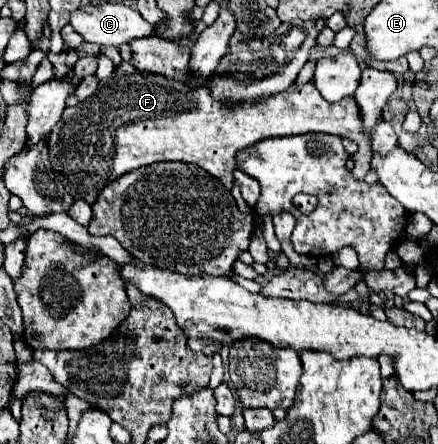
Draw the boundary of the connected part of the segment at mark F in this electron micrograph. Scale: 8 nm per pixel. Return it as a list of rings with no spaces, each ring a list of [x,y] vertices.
[[[127,74],[127,76],[111,76],[101,80],[99,90],[89,96],[85,102],[71,106],[63,112],[61,122],[49,134],[49,152],[53,168],[59,170],[59,176],[69,190],[71,196],[81,196],[85,202],[93,204],[97,194],[109,186],[113,180],[123,176],[129,170],[139,166],[155,164],[155,162],[187,162],[195,164],[215,178],[219,178],[227,188],[233,186],[233,170],[237,164],[237,154],[255,142],[277,136],[297,136],[307,132],[325,133],[351,138],[359,144],[359,160],[355,162],[353,176],[365,178],[369,172],[369,138],[365,138],[365,130],[361,130],[361,116],[357,114],[357,102],[353,98],[345,98],[337,104],[325,102],[313,82],[293,84],[289,90],[281,94],[273,94],[273,98],[265,98],[265,102],[243,102],[241,106],[225,106],[219,98],[211,96],[207,84],[189,86],[179,80],[161,78],[157,74]]]

